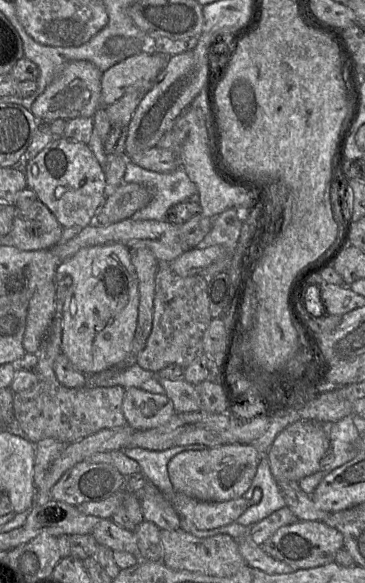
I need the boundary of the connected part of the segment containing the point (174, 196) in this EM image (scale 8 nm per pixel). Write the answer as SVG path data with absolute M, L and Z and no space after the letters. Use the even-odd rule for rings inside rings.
M130 159L126 161L123 183L144 184L151 189L152 200L130 217L133 220L164 221L172 205L198 194L195 183L181 167L170 173L159 173L142 168Z

